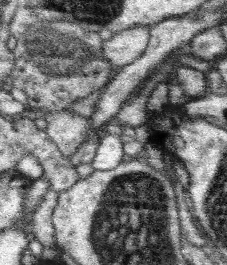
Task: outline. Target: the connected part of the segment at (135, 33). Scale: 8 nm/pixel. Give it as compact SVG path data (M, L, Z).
M150 25L129 28L113 33L109 40L103 42L103 56L115 69L125 66L143 54L150 39Z

